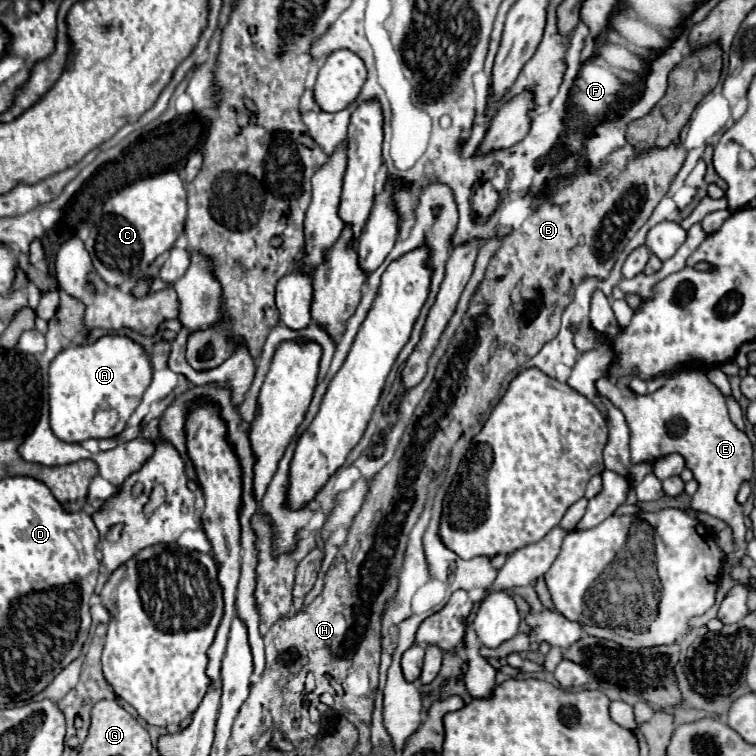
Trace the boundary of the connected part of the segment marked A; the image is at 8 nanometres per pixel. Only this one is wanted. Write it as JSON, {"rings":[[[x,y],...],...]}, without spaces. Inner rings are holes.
{"rings":[[[102,337],[96,343],[82,347],[68,347],[56,355],[49,367],[49,419],[52,431],[58,439],[80,443],[84,439],[110,439],[124,431],[126,421],[138,407],[146,387],[152,379],[152,367],[148,355],[138,343],[128,337]]]}

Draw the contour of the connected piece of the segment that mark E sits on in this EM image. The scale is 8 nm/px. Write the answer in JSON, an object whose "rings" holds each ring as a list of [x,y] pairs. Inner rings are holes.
{"rings":[[[684,369],[670,377],[658,391],[648,395],[636,395],[630,387],[618,387],[608,377],[598,379],[596,389],[626,417],[630,427],[632,463],[654,461],[668,453],[680,453],[698,481],[690,507],[726,521],[734,531],[734,543],[740,549],[746,549],[746,527],[742,521],[742,505],[736,503],[736,493],[744,481],[752,481],[754,477],[752,443],[730,421],[726,399],[720,395],[720,389],[712,385],[700,369]]]}

